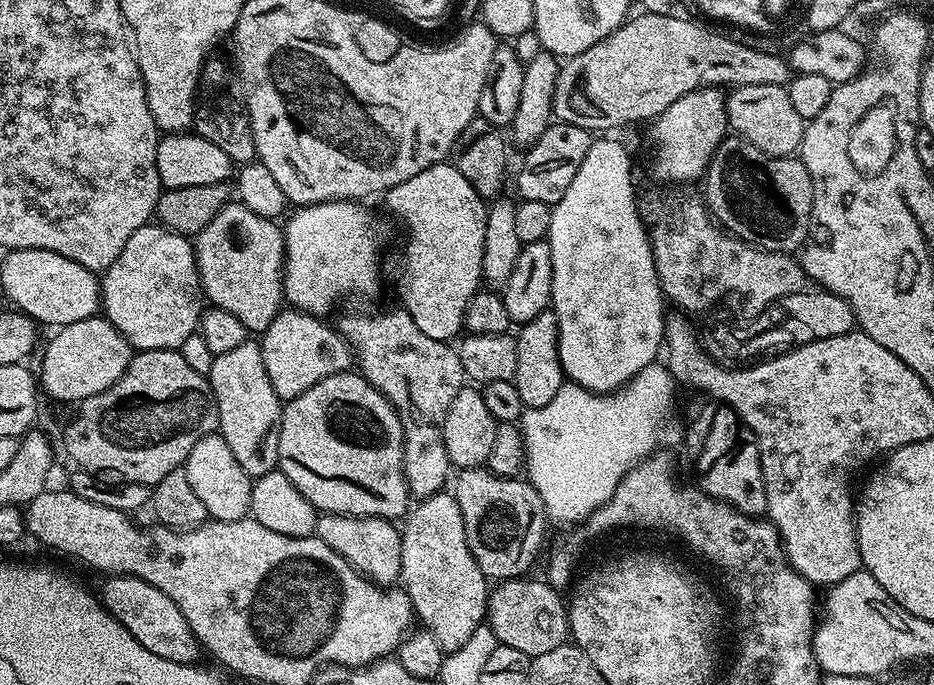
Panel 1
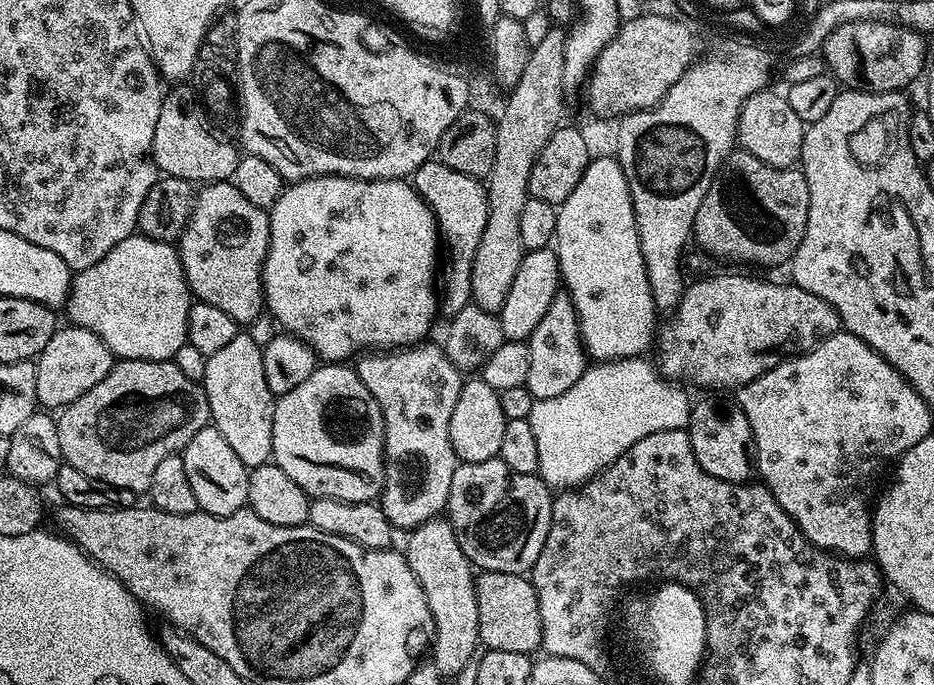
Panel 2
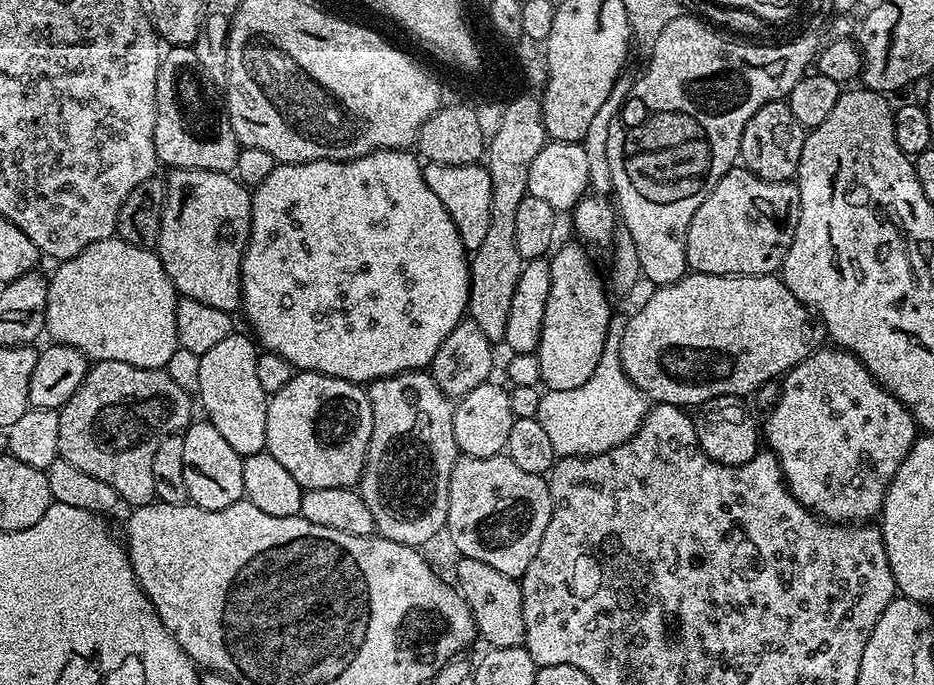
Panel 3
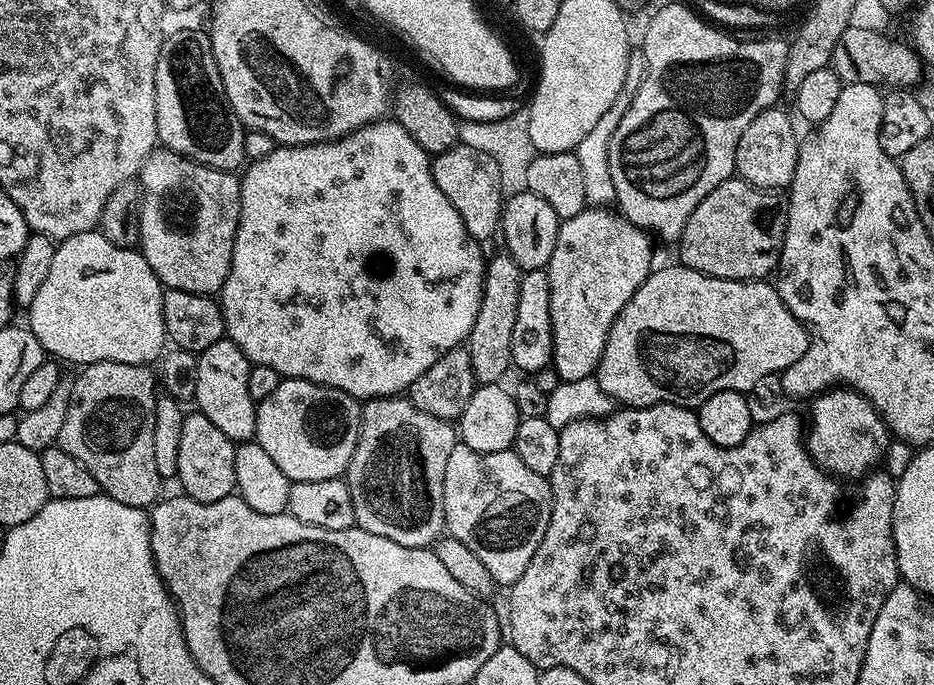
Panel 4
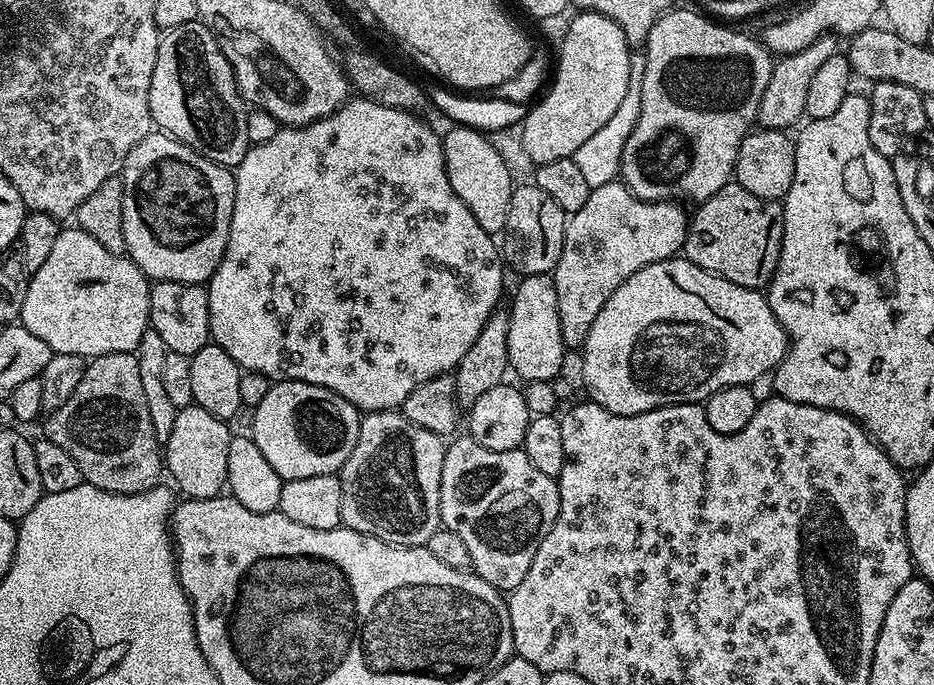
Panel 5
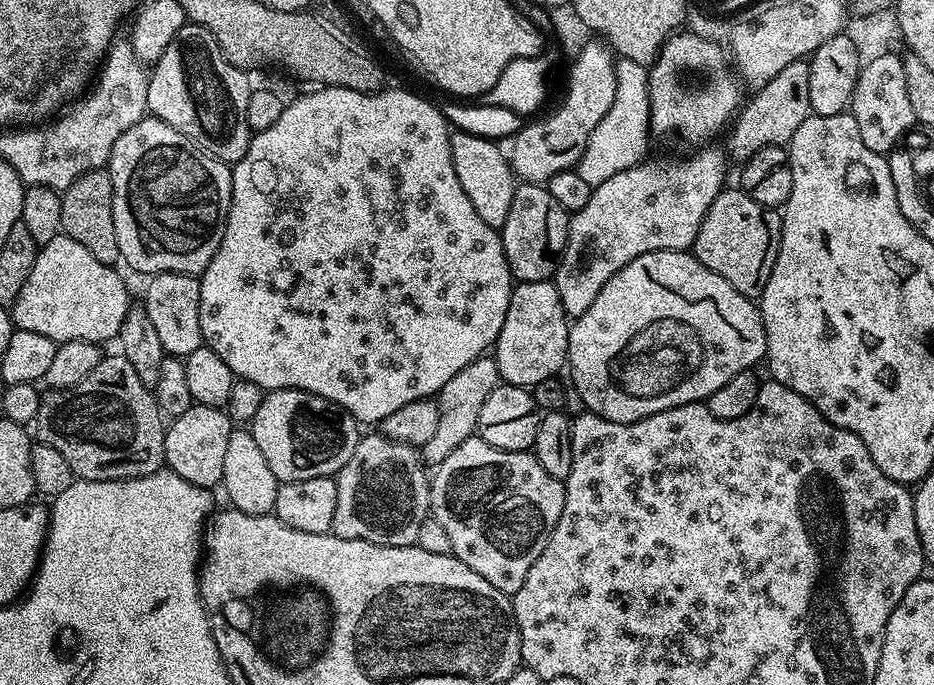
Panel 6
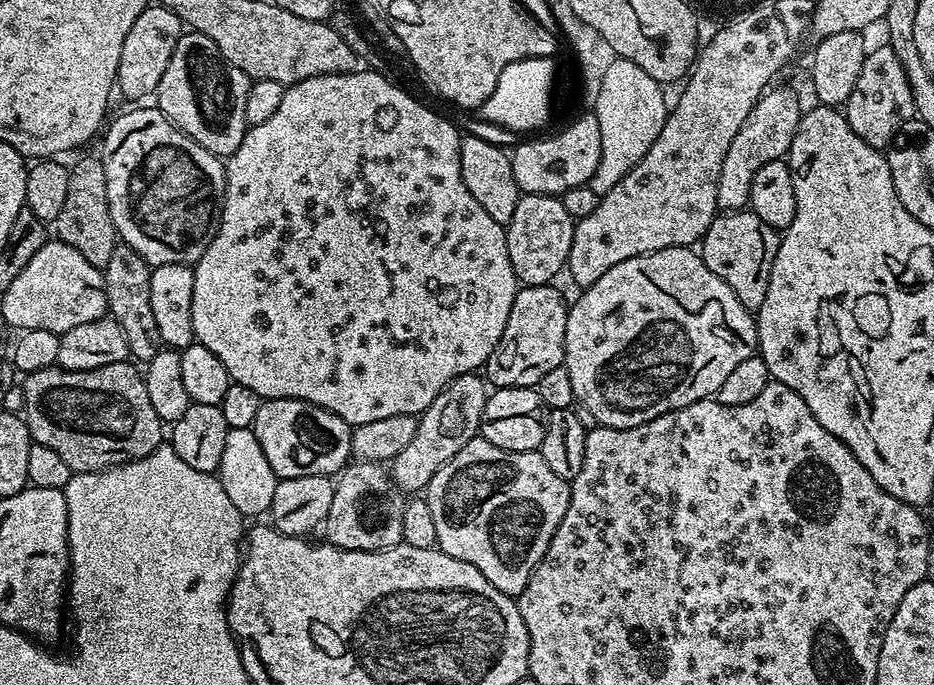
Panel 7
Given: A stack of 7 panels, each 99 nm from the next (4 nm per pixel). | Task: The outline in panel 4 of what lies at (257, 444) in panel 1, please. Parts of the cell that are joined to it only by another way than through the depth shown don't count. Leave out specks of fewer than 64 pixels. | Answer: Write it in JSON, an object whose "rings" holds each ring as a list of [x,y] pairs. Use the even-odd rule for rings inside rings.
{"rings":[[[222,339],[214,342],[214,346],[206,346],[206,350],[197,355],[198,390],[196,391],[195,407],[210,418],[226,438],[234,442],[248,442],[256,435],[257,401],[250,398],[250,370],[252,363],[238,350],[233,340]]]}

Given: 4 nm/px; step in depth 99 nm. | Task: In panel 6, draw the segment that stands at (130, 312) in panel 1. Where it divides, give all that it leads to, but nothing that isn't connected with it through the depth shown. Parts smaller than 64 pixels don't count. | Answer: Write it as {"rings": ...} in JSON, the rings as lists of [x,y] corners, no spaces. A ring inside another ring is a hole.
{"rings":[[[63,234],[56,236],[37,251],[36,261],[30,270],[30,278],[22,282],[22,290],[16,301],[10,305],[13,325],[19,330],[30,330],[30,334],[46,334],[58,346],[71,340],[85,340],[91,344],[103,345],[104,340],[115,341],[130,307],[128,288],[117,269],[111,264],[98,262],[86,246],[74,242],[74,238]]]}

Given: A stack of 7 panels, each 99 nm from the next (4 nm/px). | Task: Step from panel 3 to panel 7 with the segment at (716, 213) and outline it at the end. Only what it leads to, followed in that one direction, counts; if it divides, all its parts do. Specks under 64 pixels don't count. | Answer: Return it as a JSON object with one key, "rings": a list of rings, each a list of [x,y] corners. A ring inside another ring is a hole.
{"rings":[[[750,210],[721,211],[710,222],[704,239],[699,241],[698,255],[722,282],[726,282],[726,286],[730,286],[730,290],[734,290],[742,306],[758,310],[766,298],[766,286],[770,286],[770,270],[778,254],[780,237],[777,229],[766,226],[766,222]]]}

